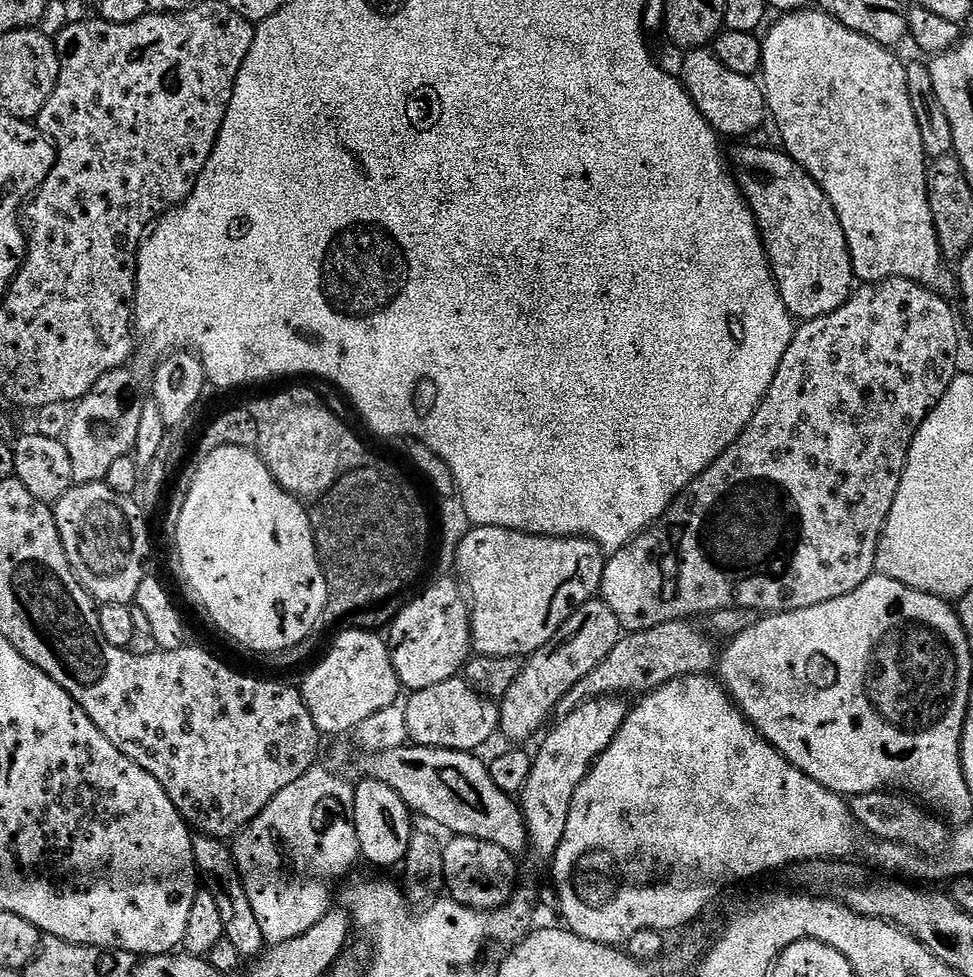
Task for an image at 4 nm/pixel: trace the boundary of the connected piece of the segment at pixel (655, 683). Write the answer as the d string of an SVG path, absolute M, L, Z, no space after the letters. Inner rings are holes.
M671 620L641 632L628 632L592 673L568 691L567 703L575 706L598 696L628 694L624 692L647 694L682 676L711 673L718 662L717 645L711 636L692 624L695 623L688 620Z

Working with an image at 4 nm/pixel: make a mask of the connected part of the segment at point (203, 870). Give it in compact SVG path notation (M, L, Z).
M196 834L192 837L194 846L194 862L199 879L203 887L214 897L218 906L218 915L222 917L224 938L229 939L242 958L255 958L264 951L266 943L262 936L261 926L254 918L253 907L246 898L243 880L239 876L238 866L235 864L235 854L225 841L216 836Z

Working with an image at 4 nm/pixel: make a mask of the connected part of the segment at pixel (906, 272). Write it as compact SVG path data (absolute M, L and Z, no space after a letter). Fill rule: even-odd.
M819 10L790 12L776 19L780 20L774 21L775 19L773 19L771 21L771 24L773 23L772 29L770 29L770 24L770 27L762 36L764 46L762 50L762 77L764 76L762 87L766 108L770 113L770 120L773 120L780 134L783 142L781 145L785 152L808 172L810 178L821 187L826 197L833 203L842 230L845 231L846 242L849 244L849 254L852 259L855 279L860 282L875 282L877 280L889 280L890 278L906 278L916 284L935 285L935 280L940 276L940 267L945 267L946 261L940 254L936 227L932 221L932 211L928 201L929 157L924 150L922 134L912 136L912 128L908 128L908 136L888 136L888 132L884 132L884 128L880 128L880 124L876 124L876 120L868 120L868 112L860 112L860 108L852 108L852 104L796 104L796 100L792 100L792 92L848 92L848 96L856 96L856 92L904 92L907 90L905 65L892 53L895 51L889 50L885 45L875 44L870 38L863 36L861 32L855 32L846 26L842 26L842 22L838 22L833 16L828 16Z

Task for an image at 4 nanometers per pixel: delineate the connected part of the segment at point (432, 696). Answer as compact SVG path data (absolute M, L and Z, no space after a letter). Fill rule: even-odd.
M457 678L412 692L408 702L403 705L409 741L418 748L445 748L470 753L480 750L476 748L482 747L492 735L497 735L500 727L500 705L495 699L487 700L475 691L479 692L467 679Z

